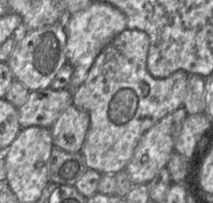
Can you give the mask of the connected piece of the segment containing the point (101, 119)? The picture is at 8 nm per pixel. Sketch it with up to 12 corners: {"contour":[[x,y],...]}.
{"contour":[[125,29],[73,104],[88,169],[125,170],[142,136],[183,107],[189,74],[155,78],[149,36]]}

